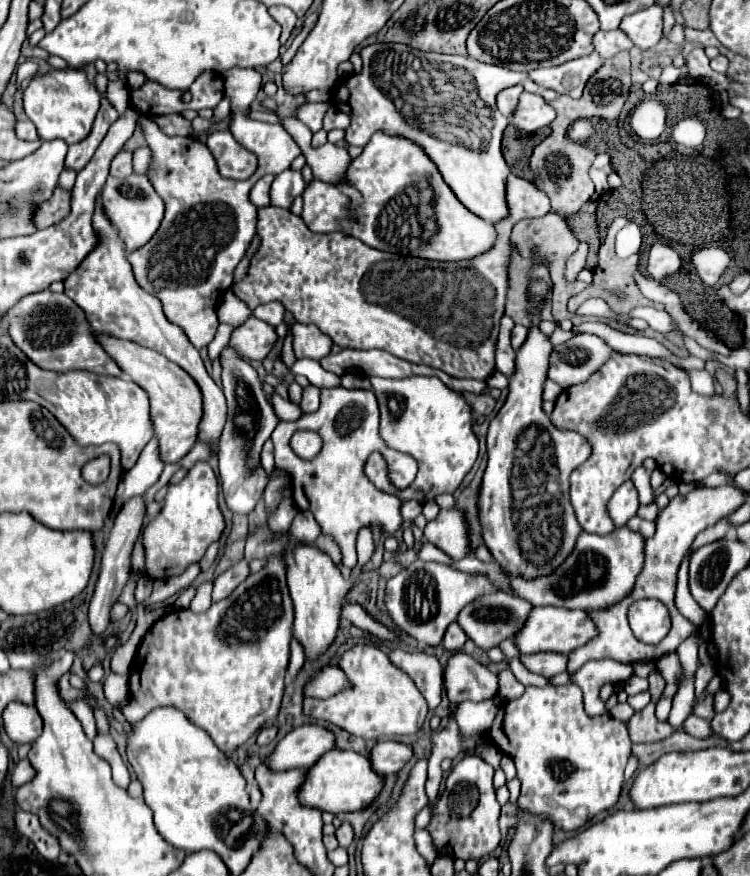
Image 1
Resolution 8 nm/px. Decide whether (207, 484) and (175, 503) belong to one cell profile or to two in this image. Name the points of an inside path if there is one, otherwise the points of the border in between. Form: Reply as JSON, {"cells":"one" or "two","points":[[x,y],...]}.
{"cells":"one","points":[[198,486]]}

